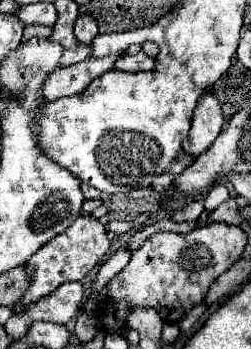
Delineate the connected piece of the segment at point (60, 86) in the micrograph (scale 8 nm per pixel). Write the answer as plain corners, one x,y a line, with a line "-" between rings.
119,54
105,56
105,58
87,58
79,64
73,64
69,68
59,68
53,74
49,74
43,82
43,96
45,100
55,100
63,96
73,96
79,94
89,86
89,82
103,72
111,70

